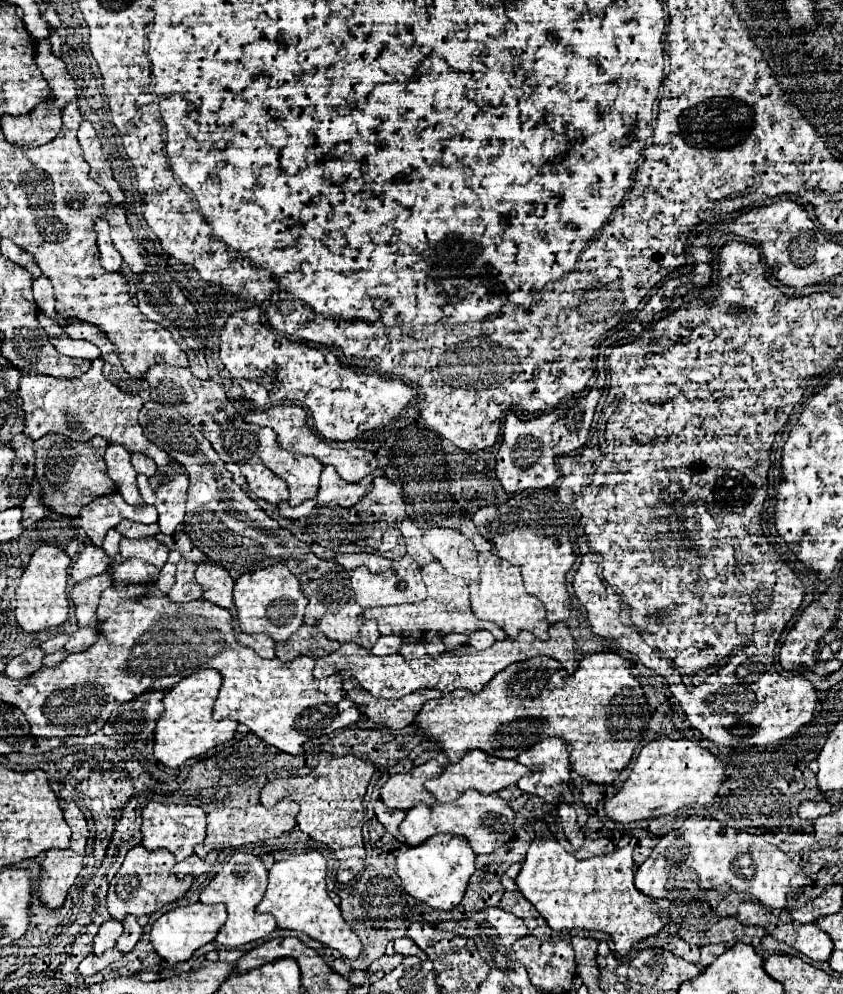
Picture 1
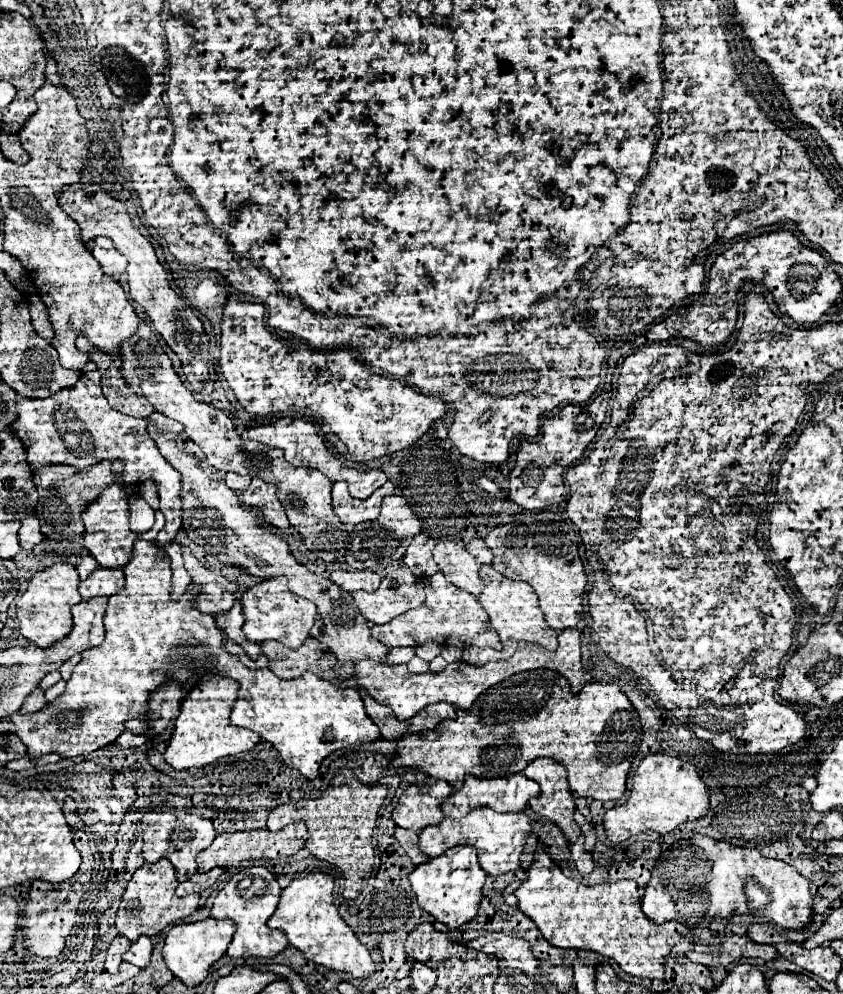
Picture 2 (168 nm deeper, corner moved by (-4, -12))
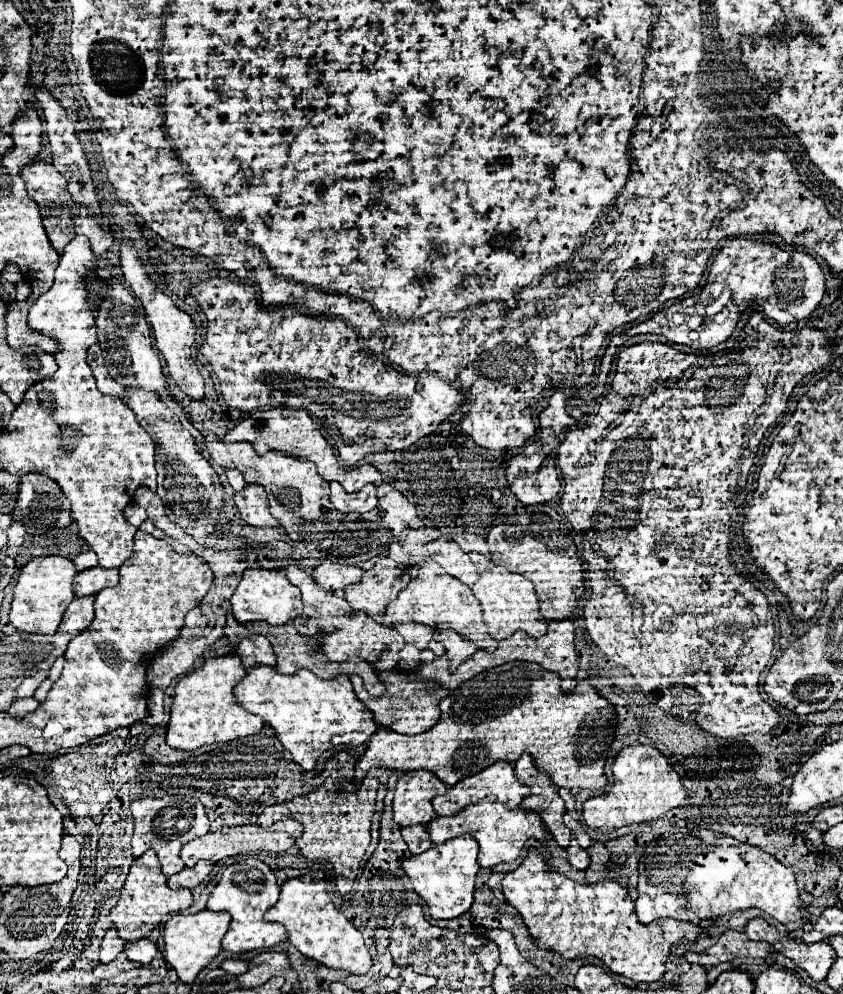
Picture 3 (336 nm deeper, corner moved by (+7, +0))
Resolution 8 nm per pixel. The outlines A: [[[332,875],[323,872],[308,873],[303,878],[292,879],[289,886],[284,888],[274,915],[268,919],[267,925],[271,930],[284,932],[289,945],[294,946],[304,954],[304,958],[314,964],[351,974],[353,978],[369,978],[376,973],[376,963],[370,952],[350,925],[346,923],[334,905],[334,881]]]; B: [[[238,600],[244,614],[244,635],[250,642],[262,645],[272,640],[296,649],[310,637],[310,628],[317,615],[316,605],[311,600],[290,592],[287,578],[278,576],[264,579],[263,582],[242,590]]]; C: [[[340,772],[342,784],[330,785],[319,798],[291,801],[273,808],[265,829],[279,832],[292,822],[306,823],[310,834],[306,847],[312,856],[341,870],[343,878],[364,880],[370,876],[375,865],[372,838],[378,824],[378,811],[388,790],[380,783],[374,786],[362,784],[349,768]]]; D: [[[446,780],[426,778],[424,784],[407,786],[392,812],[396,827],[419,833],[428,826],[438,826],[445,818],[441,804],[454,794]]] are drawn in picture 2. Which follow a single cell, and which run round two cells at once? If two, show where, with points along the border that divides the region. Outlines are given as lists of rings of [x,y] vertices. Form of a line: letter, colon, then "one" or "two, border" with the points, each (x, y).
A: one
B: one
C: one
D: one

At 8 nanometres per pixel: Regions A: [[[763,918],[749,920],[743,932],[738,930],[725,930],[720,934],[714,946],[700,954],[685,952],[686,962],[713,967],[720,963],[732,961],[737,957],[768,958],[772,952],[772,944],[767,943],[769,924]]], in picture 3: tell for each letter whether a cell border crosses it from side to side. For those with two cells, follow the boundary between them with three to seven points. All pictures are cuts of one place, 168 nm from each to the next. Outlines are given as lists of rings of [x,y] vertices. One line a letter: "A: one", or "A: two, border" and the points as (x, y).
A: two, border (744, 930), (744, 933), (750, 939), (766, 942)

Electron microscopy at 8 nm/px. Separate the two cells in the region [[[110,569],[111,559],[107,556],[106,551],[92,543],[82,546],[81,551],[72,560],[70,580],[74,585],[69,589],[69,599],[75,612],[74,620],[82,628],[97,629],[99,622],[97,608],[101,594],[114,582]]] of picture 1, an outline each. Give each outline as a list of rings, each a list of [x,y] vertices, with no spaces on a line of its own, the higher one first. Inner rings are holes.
[[[89,543],[82,546],[81,551],[72,560],[70,569],[70,580],[73,584],[83,582],[96,576],[103,574],[111,569],[111,559],[107,556],[106,551],[102,547],[94,546]]]
[[[108,571],[77,582],[69,589],[69,599],[75,612],[74,620],[80,627],[97,629],[97,608],[101,594],[113,582],[111,571]]]

